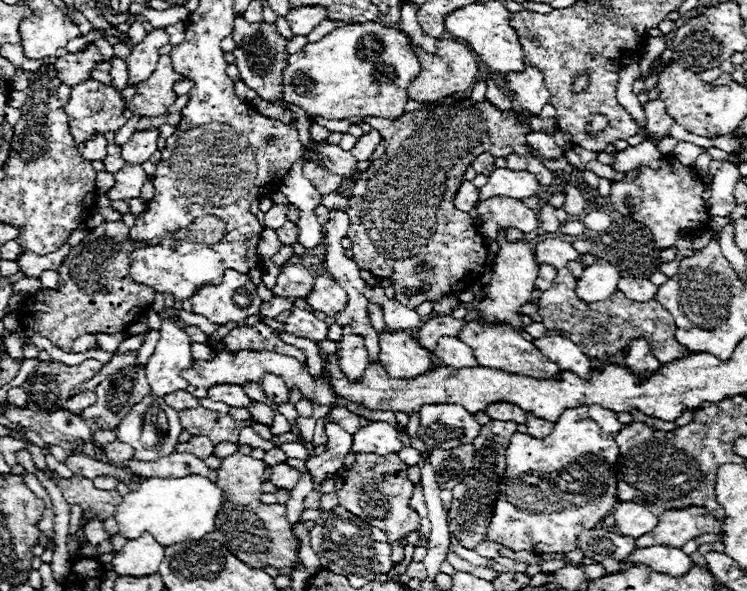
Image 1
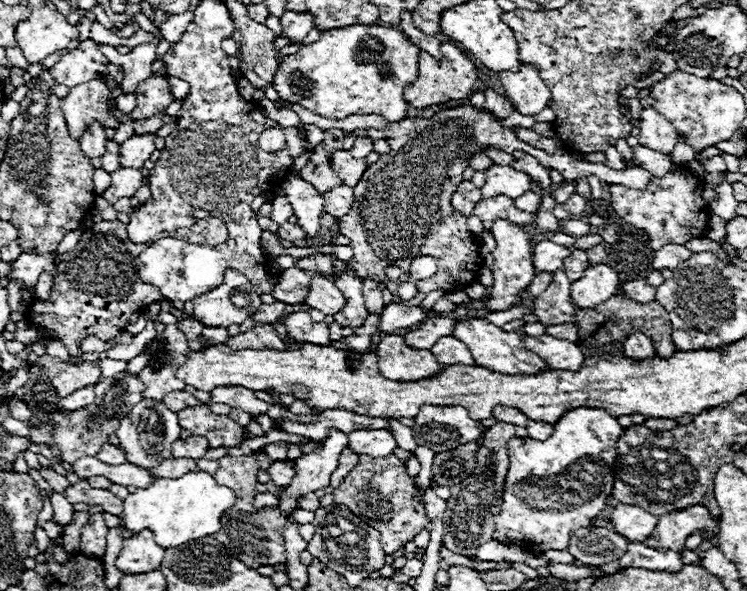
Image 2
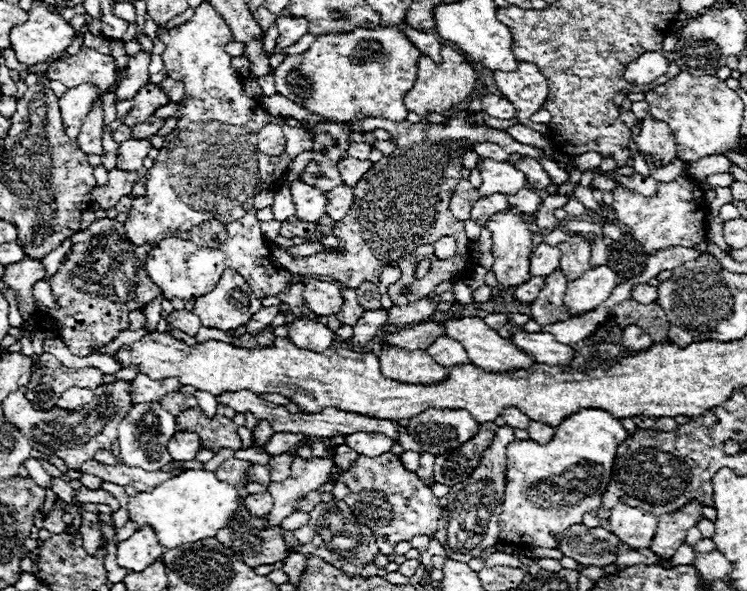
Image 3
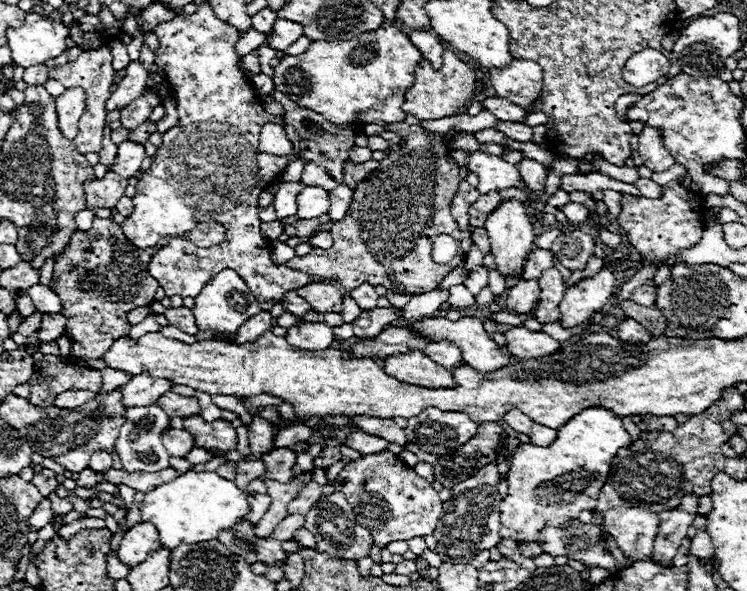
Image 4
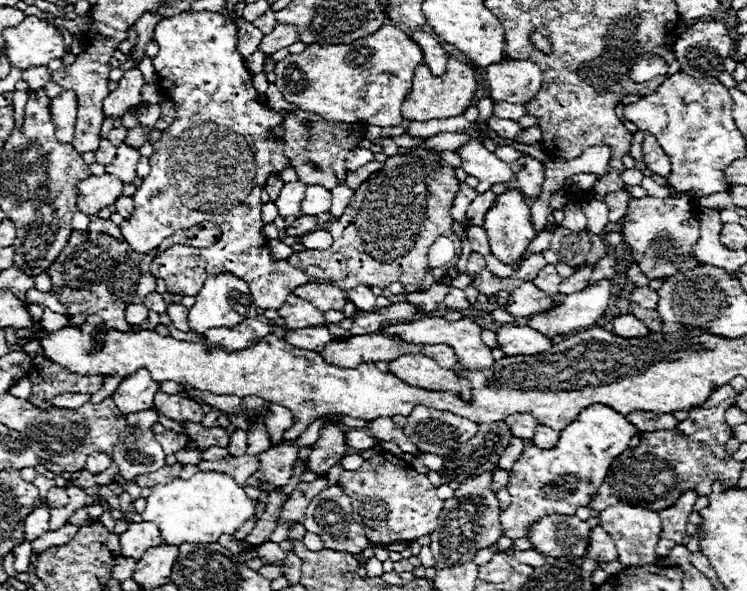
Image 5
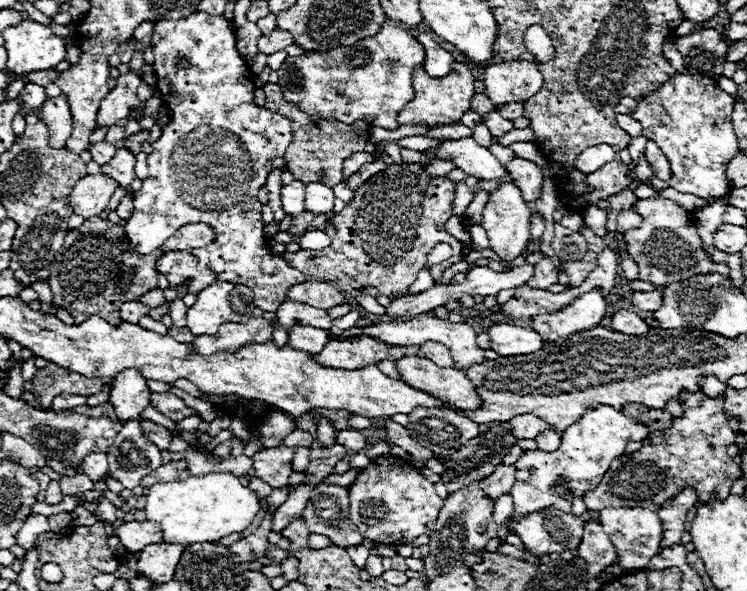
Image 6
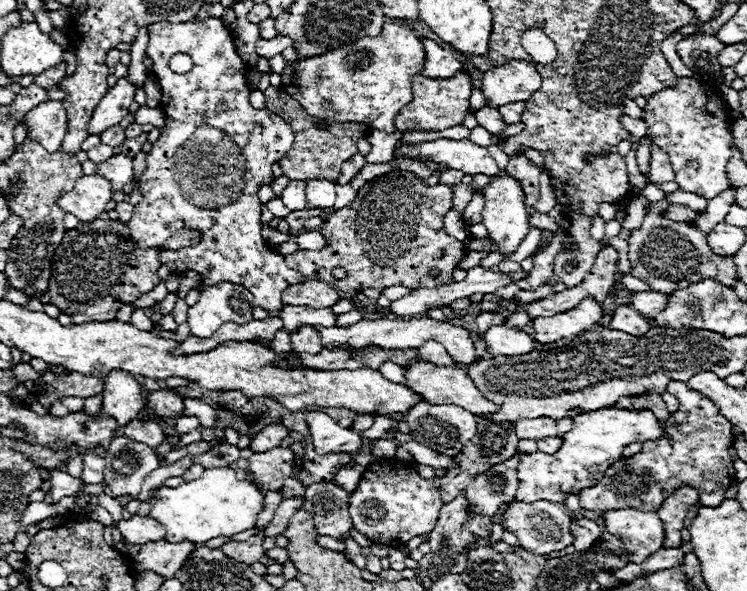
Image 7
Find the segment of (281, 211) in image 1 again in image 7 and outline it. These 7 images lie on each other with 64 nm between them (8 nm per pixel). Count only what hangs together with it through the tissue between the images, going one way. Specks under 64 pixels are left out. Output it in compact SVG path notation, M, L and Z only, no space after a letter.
M290 180L282 192L282 202L290 212L306 208L306 182L304 180Z

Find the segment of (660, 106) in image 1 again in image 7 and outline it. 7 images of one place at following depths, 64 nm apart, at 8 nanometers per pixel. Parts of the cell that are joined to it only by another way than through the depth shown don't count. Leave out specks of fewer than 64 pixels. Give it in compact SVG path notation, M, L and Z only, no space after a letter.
M650 144L650 182L660 184L660 182L672 182L672 180L674 180L674 172L672 172L668 154L658 146Z

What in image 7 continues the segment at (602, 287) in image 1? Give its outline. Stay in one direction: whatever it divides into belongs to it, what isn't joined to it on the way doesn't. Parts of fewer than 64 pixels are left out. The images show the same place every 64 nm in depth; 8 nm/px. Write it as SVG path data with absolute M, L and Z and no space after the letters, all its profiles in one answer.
M584 298L576 308L568 312L560 312L554 316L540 316L534 318L534 336L540 344L550 344L562 338L576 336L584 330L590 330L590 326L598 324L602 318L602 306L594 298Z

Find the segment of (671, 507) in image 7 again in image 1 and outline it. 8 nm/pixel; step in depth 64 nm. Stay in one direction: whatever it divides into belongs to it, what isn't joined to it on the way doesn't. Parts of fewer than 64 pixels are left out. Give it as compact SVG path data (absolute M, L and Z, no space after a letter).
M688 506L664 512L658 520L658 528L648 536L640 536L636 540L636 546L648 548L652 544L672 544L674 548L682 548L688 540L702 534L718 534L722 538L722 522L716 520L706 508Z

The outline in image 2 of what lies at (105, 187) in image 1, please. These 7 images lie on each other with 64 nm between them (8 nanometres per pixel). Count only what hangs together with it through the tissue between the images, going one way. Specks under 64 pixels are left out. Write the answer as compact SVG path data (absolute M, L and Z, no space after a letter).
M102 168L96 170L96 174L94 174L94 186L96 186L96 194L102 194L104 188L110 186L110 174L104 172Z

